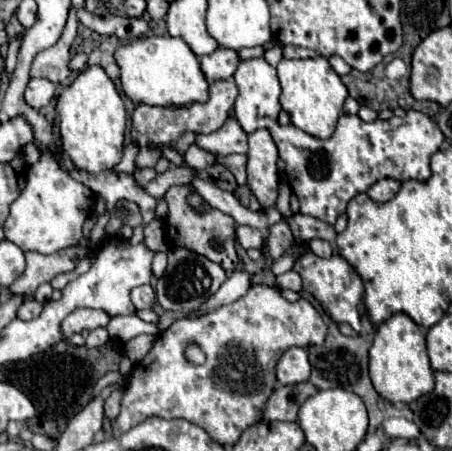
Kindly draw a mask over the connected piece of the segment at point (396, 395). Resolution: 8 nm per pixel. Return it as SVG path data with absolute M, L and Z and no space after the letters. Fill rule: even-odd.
M396 313L378 327L370 347L370 379L374 389L390 403L412 403L432 391L434 375L426 353L426 337L408 315Z

